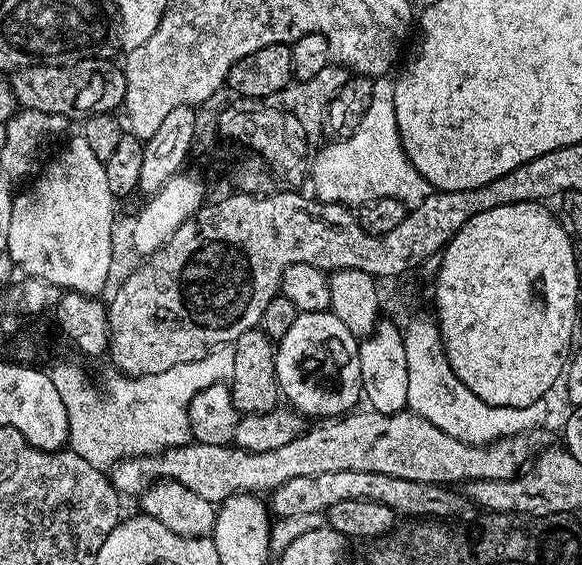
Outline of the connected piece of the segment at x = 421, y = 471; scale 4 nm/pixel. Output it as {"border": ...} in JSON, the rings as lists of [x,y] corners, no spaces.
{"border":[[[354,411],[343,417],[317,423],[314,429],[306,428],[300,437],[291,439],[291,443],[283,443],[283,447],[275,447],[275,451],[259,451],[248,453],[228,445],[199,445],[190,443],[180,445],[178,449],[167,449],[164,453],[152,457],[126,457],[117,462],[111,469],[111,482],[118,494],[126,498],[136,498],[145,492],[154,481],[178,481],[203,499],[220,503],[236,493],[265,495],[288,480],[300,476],[324,475],[337,471],[369,471],[381,475],[398,476],[399,479],[415,480],[421,484],[445,485],[451,481],[468,483],[471,481],[494,481],[495,479],[511,479],[516,477],[534,460],[532,436],[516,433],[513,437],[500,437],[489,445],[468,445],[443,431],[427,419],[410,413],[374,413],[372,411]]]}

